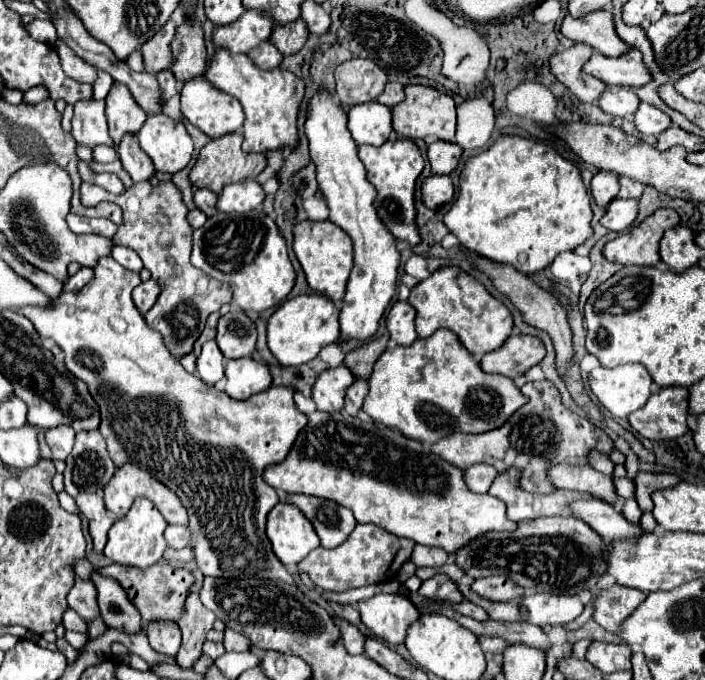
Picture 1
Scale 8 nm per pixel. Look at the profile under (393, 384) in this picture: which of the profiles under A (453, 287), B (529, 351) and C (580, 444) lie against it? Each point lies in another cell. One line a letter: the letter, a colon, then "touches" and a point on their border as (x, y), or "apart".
A: touches (456, 338)
B: touches (493, 373)
C: touches (489, 430)

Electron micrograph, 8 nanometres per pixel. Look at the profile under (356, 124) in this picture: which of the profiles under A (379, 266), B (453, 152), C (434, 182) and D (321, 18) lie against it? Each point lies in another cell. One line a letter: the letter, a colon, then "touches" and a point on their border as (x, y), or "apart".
A: touches (349, 130)
B: apart
C: apart
D: apart

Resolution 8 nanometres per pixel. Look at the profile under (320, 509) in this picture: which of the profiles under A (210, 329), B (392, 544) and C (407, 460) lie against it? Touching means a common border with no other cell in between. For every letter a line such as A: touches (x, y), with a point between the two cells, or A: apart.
A: apart
B: touches (341, 542)
C: touches (327, 499)

